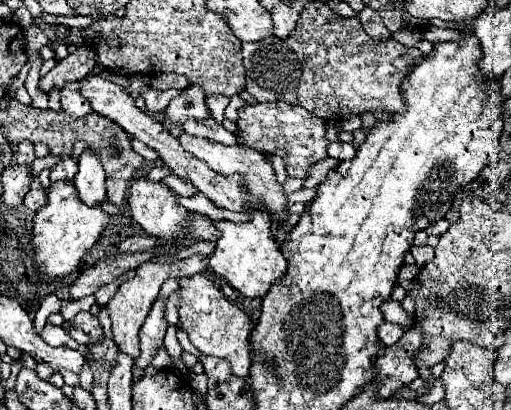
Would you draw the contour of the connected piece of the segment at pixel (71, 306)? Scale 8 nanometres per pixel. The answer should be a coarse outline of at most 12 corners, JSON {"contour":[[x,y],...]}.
{"contour":[[94,295],[78,301],[63,300],[60,313],[66,321],[96,304]]}

